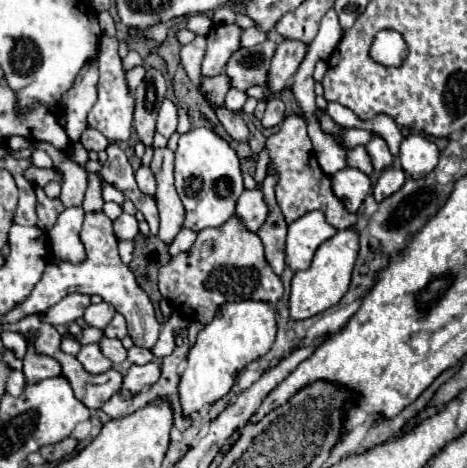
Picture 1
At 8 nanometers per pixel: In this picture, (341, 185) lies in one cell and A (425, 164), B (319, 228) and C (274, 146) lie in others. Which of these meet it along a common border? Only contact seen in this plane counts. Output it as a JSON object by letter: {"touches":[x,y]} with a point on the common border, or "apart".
{"A":"apart","B":"apart","C":{"touches":[339,198]}}

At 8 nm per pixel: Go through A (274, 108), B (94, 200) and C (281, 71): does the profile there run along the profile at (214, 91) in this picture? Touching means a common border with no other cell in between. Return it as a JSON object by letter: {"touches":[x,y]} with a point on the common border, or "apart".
{"A":"apart","B":"apart","C":"apart"}

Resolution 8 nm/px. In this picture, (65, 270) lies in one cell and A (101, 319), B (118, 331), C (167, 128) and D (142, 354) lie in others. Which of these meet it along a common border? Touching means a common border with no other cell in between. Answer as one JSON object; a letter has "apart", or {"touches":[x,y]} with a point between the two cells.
{"A":{"touches":[110,306]},"B":{"touches":[125,321]},"C":"apart","D":{"touches":[140,346]}}

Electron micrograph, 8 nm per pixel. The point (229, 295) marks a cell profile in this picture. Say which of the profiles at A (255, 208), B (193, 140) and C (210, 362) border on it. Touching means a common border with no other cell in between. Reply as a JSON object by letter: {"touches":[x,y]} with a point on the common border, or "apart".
{"A":{"touches":[244,223]},"B":{"touches":[217,226]},"C":{"touches":[239,301]}}

